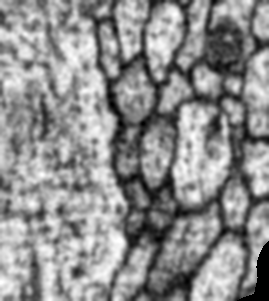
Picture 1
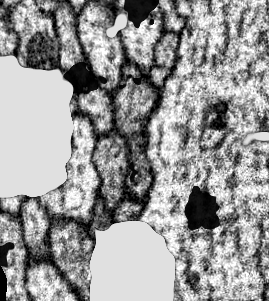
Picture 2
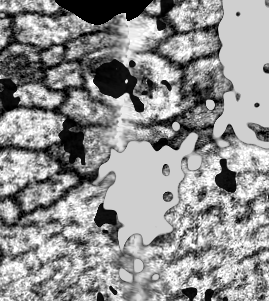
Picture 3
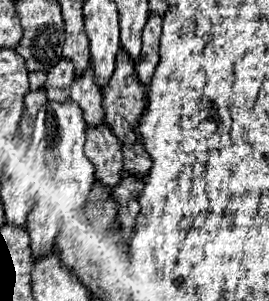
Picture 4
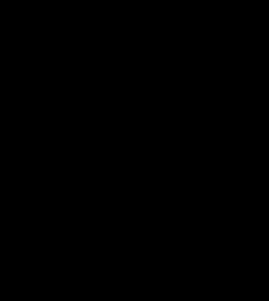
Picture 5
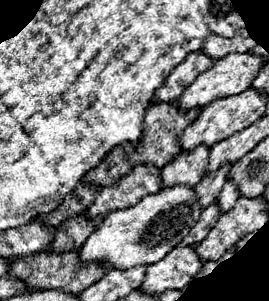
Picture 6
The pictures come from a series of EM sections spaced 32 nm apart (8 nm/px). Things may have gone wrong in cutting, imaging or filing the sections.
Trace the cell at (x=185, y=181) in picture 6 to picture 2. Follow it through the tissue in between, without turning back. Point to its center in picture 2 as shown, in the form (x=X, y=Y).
(x=97, y=104)

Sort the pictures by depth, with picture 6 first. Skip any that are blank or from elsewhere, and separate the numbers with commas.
6, 3, 2, 4, 1

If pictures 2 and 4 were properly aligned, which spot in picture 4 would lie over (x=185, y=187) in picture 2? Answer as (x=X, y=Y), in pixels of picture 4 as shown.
(x=185, y=168)

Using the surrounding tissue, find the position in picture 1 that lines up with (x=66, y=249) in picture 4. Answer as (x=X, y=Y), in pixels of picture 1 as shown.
(x=210, y=241)

